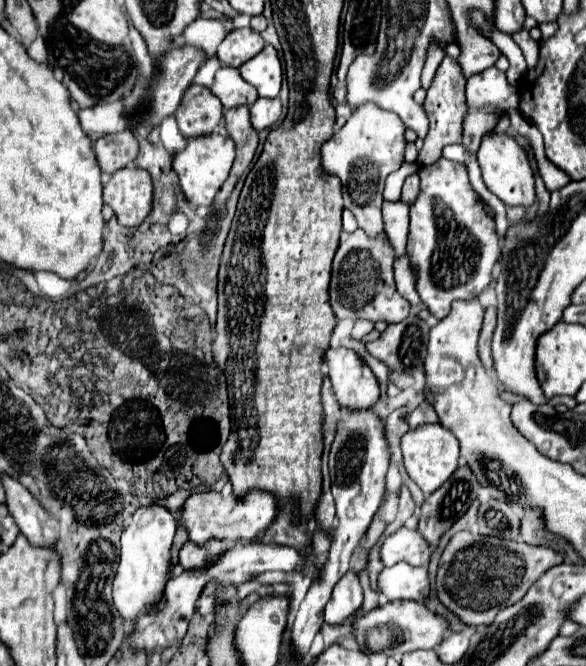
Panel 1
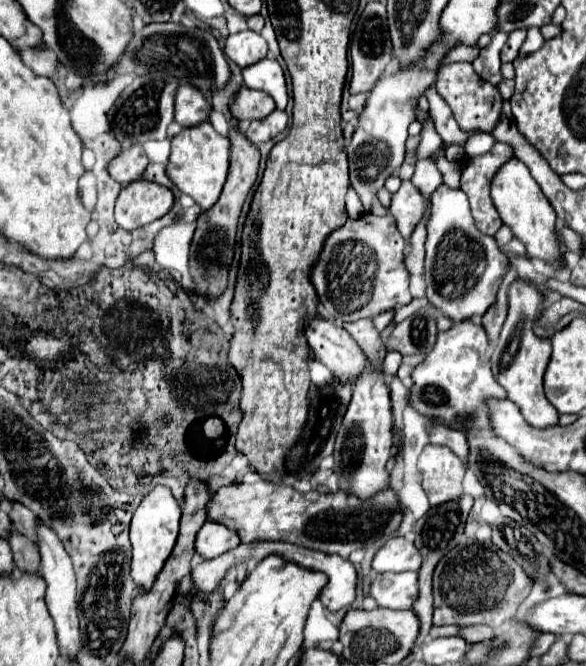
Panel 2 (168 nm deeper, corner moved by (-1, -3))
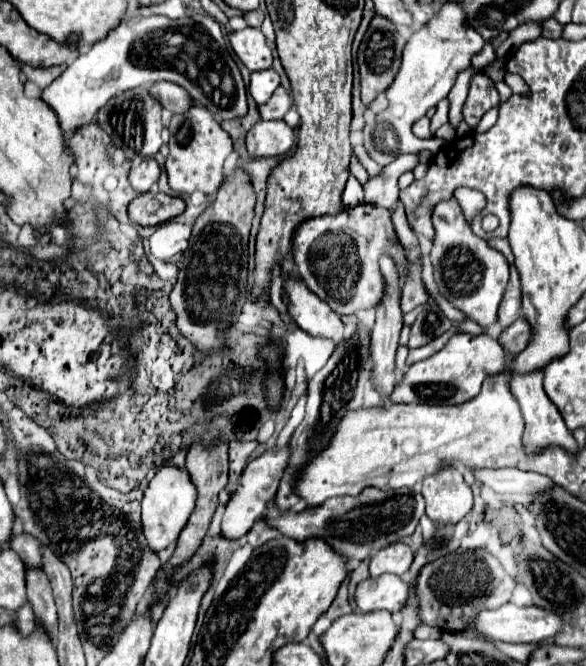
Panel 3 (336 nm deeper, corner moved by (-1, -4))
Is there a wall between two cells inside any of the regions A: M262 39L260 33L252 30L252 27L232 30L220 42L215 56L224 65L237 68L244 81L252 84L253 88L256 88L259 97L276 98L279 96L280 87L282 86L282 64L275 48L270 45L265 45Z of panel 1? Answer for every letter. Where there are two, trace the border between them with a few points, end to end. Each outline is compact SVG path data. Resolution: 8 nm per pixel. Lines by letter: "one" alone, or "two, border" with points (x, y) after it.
A: two, border (265, 45), (258, 53), (244, 61), (237, 68)

